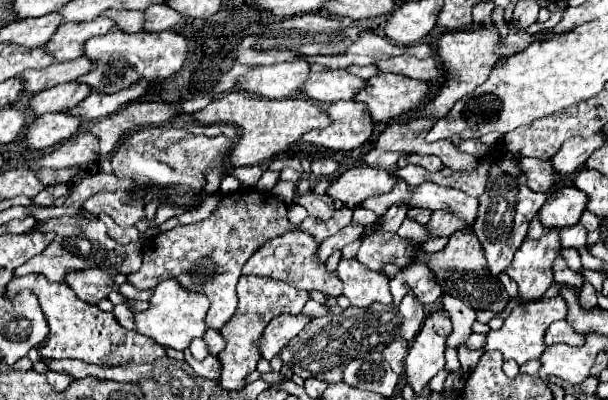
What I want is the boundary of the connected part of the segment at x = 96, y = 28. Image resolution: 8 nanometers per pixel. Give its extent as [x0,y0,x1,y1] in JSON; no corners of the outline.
[44,17,112,63]

